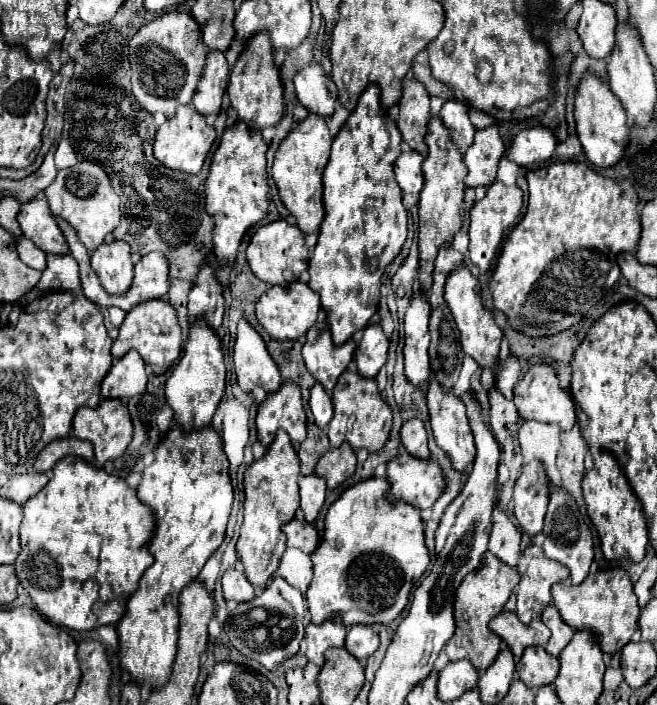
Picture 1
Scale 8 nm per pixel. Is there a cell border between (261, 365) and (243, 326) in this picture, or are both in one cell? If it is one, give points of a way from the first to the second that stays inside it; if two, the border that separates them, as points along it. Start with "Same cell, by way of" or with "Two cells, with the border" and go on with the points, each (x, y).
Same cell, by way of (250, 346)

